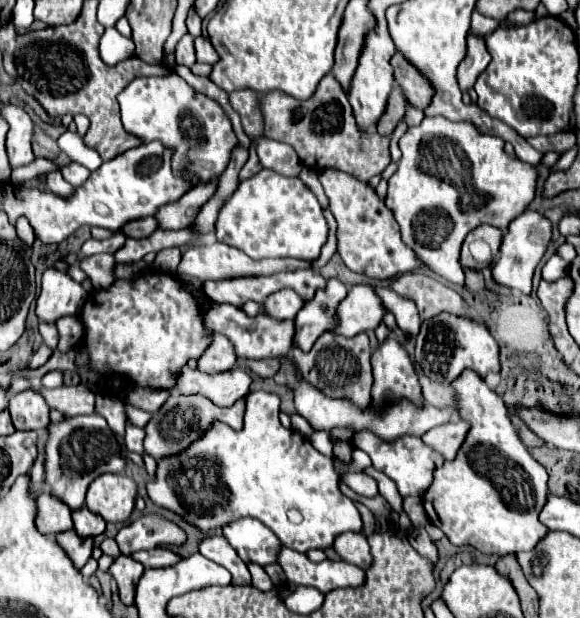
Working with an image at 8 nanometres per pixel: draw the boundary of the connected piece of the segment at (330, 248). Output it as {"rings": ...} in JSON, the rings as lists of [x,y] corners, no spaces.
{"rings":[[[329,208],[323,209],[324,216],[329,226],[328,239],[322,253],[318,259],[312,261],[312,267],[316,270],[322,268],[331,259],[332,255],[336,252],[336,229],[337,223]]]}

